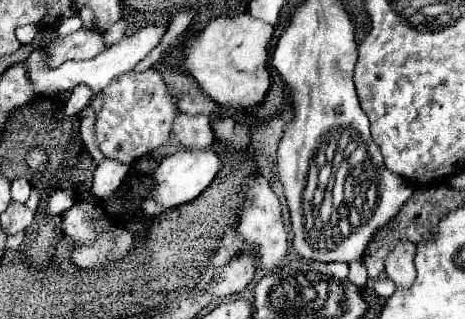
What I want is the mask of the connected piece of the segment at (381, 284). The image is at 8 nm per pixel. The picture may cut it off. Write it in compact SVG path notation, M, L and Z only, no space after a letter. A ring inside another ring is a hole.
M382 276L382 278L378 278L378 280L374 282L374 292L376 292L378 296L382 296L382 298L390 298L390 296L394 294L394 290L396 290L396 284L390 282L386 276Z

